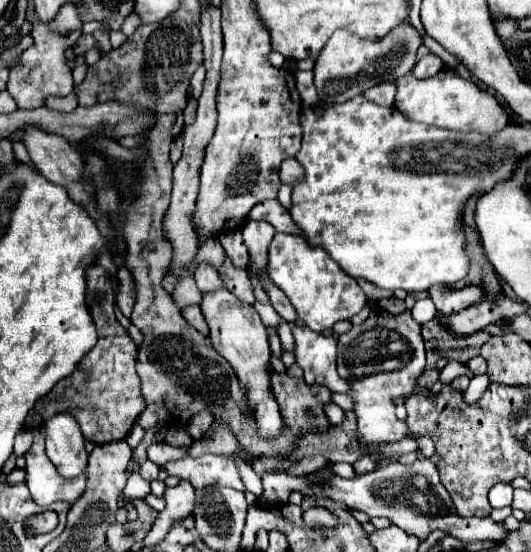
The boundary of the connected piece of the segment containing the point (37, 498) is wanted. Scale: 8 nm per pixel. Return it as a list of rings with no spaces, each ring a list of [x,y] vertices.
[[[33,428],[33,446],[25,454],[25,484],[33,502],[39,506],[49,506],[57,500],[75,502],[81,492],[85,492],[85,476],[79,476],[77,480],[61,480],[45,454],[45,440],[35,440],[35,432],[45,432],[45,428]]]

